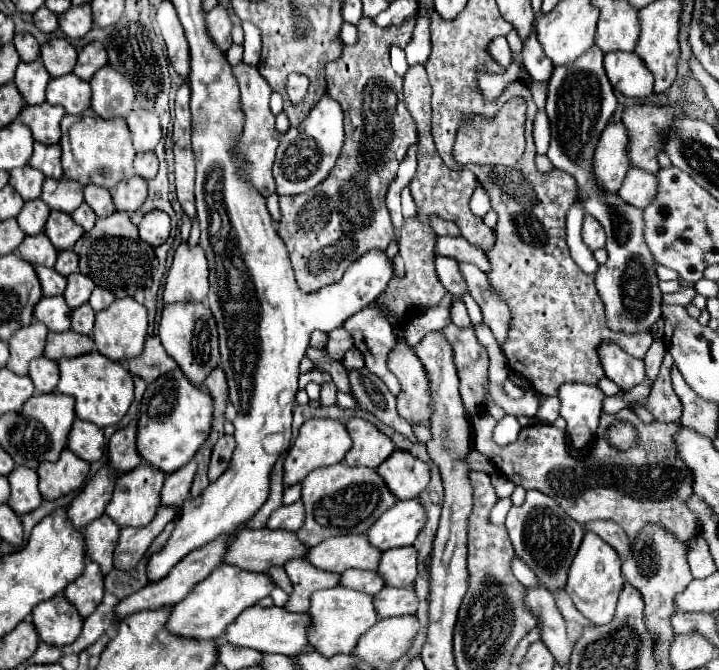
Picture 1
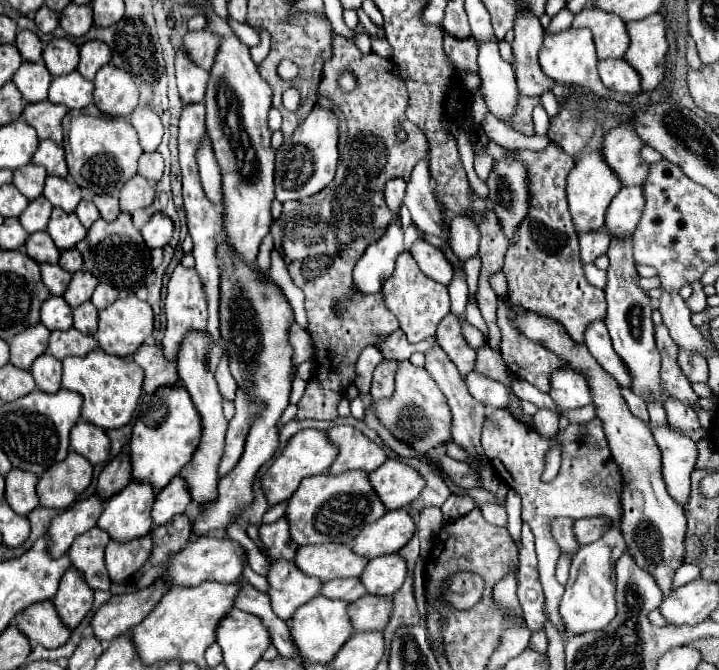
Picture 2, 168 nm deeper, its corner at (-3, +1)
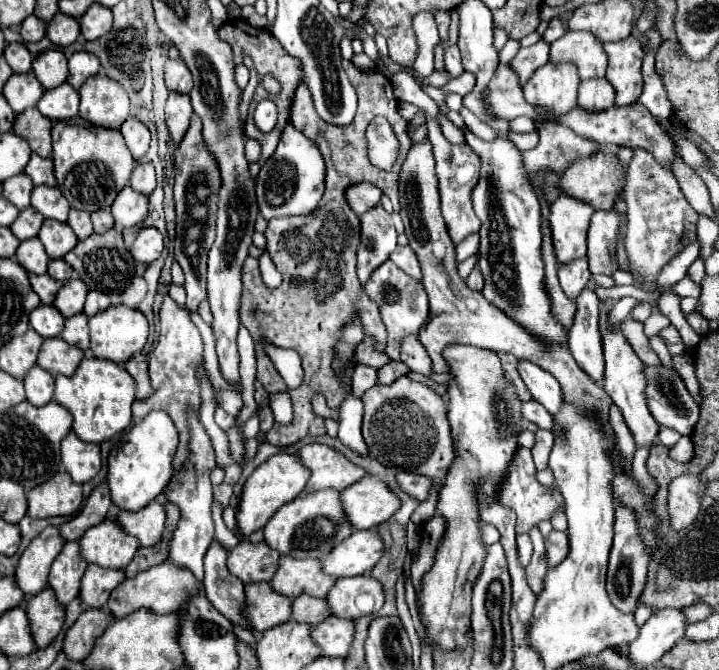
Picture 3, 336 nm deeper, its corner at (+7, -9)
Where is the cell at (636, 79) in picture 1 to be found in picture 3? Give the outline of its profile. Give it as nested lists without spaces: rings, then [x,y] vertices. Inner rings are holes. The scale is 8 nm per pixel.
[[[606,77],[586,79],[580,83],[580,89],[578,89],[580,107],[590,111],[602,111],[602,109],[610,109],[614,101],[616,101],[616,93]]]

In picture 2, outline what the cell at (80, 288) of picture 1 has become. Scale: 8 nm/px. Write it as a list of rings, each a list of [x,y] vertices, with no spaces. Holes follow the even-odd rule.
[[[76,271],[76,273],[72,275],[72,281],[70,281],[66,293],[64,293],[66,303],[68,303],[72,309],[76,309],[76,307],[82,305],[84,301],[90,301],[90,297],[92,297],[96,285],[98,285],[98,279],[96,279],[92,273],[88,273],[88,271]]]

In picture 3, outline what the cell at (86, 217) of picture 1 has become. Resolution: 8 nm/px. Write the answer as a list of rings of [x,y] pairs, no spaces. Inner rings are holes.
[[[70,209],[68,225],[72,227],[72,231],[76,233],[78,239],[86,239],[92,233],[92,221],[90,221],[90,213],[88,211]]]

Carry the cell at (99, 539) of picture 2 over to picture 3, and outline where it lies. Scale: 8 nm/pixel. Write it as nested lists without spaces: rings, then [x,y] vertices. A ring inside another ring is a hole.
[[[68,541],[52,563],[48,577],[48,583],[56,591],[56,597],[58,601],[62,601],[62,605],[68,605],[80,595],[80,581],[86,567],[88,563],[80,553],[78,541]]]

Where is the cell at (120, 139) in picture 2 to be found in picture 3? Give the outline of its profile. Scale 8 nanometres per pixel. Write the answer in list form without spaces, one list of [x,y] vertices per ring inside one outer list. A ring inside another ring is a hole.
[[[60,123],[54,127],[54,173],[58,189],[68,199],[70,207],[84,209],[88,213],[98,209],[110,209],[118,191],[128,183],[134,169],[134,157],[130,155],[122,133],[118,129],[104,129],[88,123]]]

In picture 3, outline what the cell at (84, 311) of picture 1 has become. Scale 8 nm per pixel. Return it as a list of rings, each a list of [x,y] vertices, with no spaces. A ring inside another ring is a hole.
[[[84,313],[72,315],[66,319],[66,327],[62,333],[62,339],[78,349],[88,349],[90,339],[88,339],[88,317]]]

